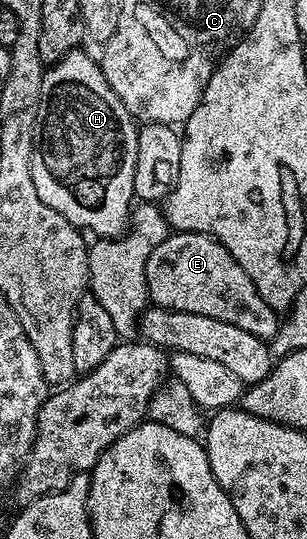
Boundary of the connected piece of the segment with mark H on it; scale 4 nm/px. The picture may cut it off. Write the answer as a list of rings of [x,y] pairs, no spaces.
[[[82,51],[70,52],[43,71],[40,106],[34,123],[32,182],[36,186],[36,194],[40,194],[40,202],[44,202],[44,206],[52,206],[52,210],[56,210],[56,214],[64,217],[69,224],[87,233],[95,232],[94,236],[98,238],[113,238],[127,227],[136,200],[134,175],[139,125],[124,102],[120,102],[116,90],[108,86],[101,63]]]

